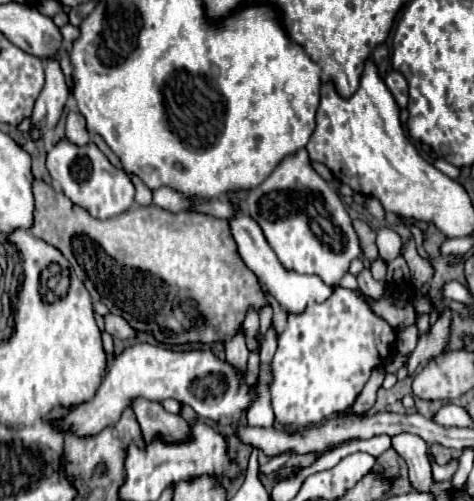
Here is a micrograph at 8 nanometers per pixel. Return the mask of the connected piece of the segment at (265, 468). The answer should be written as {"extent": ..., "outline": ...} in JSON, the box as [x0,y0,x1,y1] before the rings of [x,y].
{"extent":[258,450,325,475],"outline":[[[325,450],[321,457],[316,458],[316,453],[310,452],[304,455],[295,454],[293,452],[285,452],[281,456],[267,456],[263,451],[259,451],[258,463],[259,472],[265,475],[269,475],[277,471],[280,467],[286,464],[286,462],[317,462],[325,456]]]}

